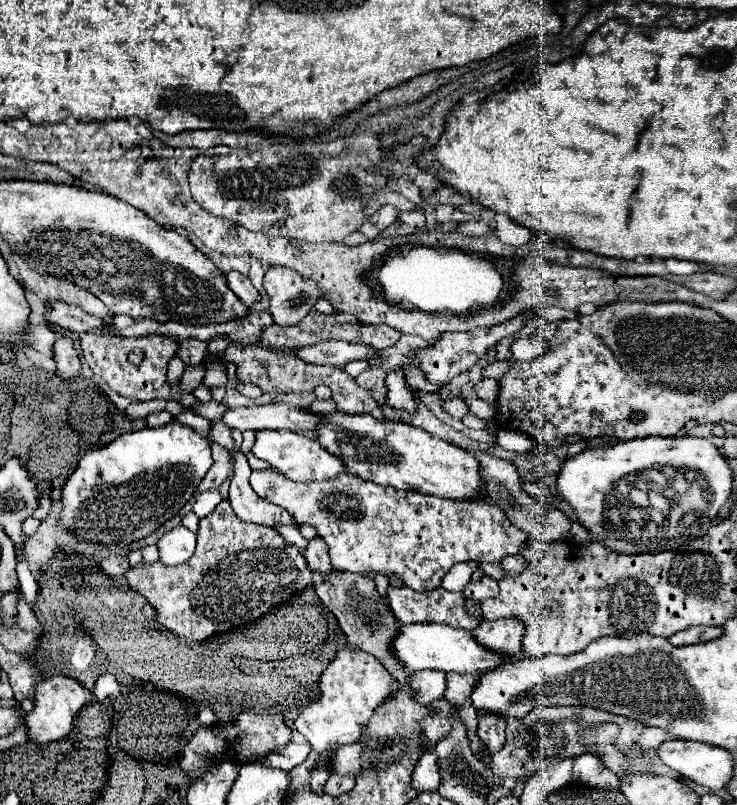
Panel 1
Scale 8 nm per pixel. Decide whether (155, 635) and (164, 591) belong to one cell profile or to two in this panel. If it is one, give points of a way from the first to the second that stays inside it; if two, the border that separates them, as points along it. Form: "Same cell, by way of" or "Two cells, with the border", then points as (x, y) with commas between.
Two cells, with the border (137, 591), (148, 600), (149, 604), (153, 605), (154, 611), (157, 613), (158, 623), (163, 628), (173, 632), (174, 635), (183, 638)

